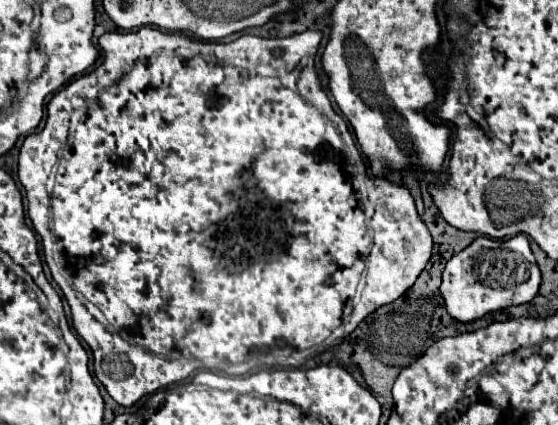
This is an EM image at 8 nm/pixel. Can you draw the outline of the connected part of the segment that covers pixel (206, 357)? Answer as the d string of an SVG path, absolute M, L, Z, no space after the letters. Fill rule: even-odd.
M147 26L141 28L139 32L129 32L129 34L107 32L107 34L103 34L103 36L99 38L99 48L101 48L101 52L103 52L103 62L101 62L101 66L95 68L95 72L83 74L81 78L77 78L77 80L73 80L69 86L65 86L61 92L57 92L57 94L51 98L51 102L47 104L47 124L45 124L45 128L43 128L41 132L33 132L33 134L29 134L29 136L25 138L25 142L23 142L23 146L21 146L21 154L19 154L19 180L21 180L23 188L27 190L27 200L29 200L29 202L27 202L27 204L29 204L27 212L29 212L31 220L33 220L33 228L35 228L37 234L43 238L43 252L45 252L47 264L49 264L49 268L51 268L53 280L61 286L61 290L63 290L63 294L65 294L65 298L67 298L67 302L69 302L69 306L71 306L73 326L75 326L77 334L89 344L89 348L91 348L91 352L93 352L95 374L97 374L99 382L105 386L105 390L109 392L109 396L111 396L115 402L119 402L119 404L123 404L123 406L133 406L141 396L151 394L151 392L155 392L155 390L159 390L159 388L171 386L173 382L179 382L179 380L187 378L191 372L199 370L201 366L205 366L205 368L213 366L213 362L219 362L219 375L217 376L225 376L225 378L227 378L227 376L233 376L233 378L249 376L249 374L255 374L255 372L261 372L261 370L299 368L307 359L313 358L317 354L317 344L321 344L321 342L325 340L325 347L323 349L318 349L319 354L325 351L326 348L341 343L349 332L353 332L353 330L359 326L359 322L361 322L365 316L369 316L369 314L371 314L373 310L377 310L379 306L391 304L393 300L397 300L399 296L403 296L405 290L409 290L409 288L413 286L413 282L417 280L417 276L421 274L421 270L423 270L425 264L429 262L431 250L433 250L433 238L431 238L427 226L421 222L421 218L419 218L419 214L417 214L417 210L415 210L415 202L413 202L409 190L395 186L394 183L384 177L368 177L367 174L365 174L365 166L363 166L361 154L359 154L355 140L352 137L345 120L343 120L341 116L335 114L335 110L331 108L331 102L329 102L327 94L321 90L319 80L317 80L317 72L315 72L315 66L313 66L313 58L315 58L315 52L317 52L317 48L319 48L319 42L321 42L321 34L319 34L319 32L311 32L311 30L301 32L301 34L293 34L293 36L289 36L289 38L273 38L273 40L259 38L259 36L241 36L241 38L237 38L237 40L233 40L233 42L227 42L227 44L223 44L223 42L201 40L194 36L186 35L183 32L162 32L157 28L147 28ZM53 166L57 166L57 176L55 176L53 192L49 192L47 180L49 180L49 176L51 176ZM55 242L65 250L67 264L73 266L73 270L71 270L71 272L73 272L73 282L69 282L67 278L63 278L59 266L57 266L55 260L53 260L53 246L55 246ZM361 276L367 277L365 288L363 288L363 292L361 292L361 300L359 300L359 304L353 308L351 316L349 316L349 319L345 322L344 332L341 336L339 335L339 337L333 339L333 330L343 322L345 304L355 296L357 284L359 284L359 278L361 278ZM83 300L93 302L93 304L105 314L107 322L115 328L115 332L109 332L101 322L97 322L97 320L89 314L89 310L85 308Z

